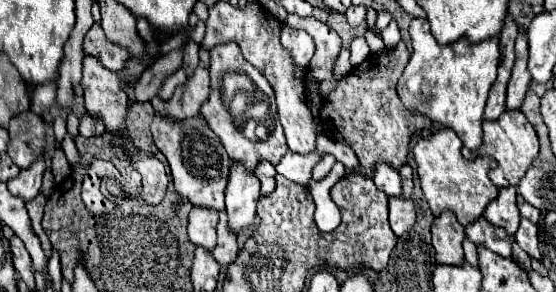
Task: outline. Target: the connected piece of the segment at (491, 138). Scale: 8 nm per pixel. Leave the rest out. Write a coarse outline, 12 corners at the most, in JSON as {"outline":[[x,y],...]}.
{"outline":[[524,113],[482,121],[484,143],[466,159],[492,155],[496,187],[518,187],[540,151]]}

